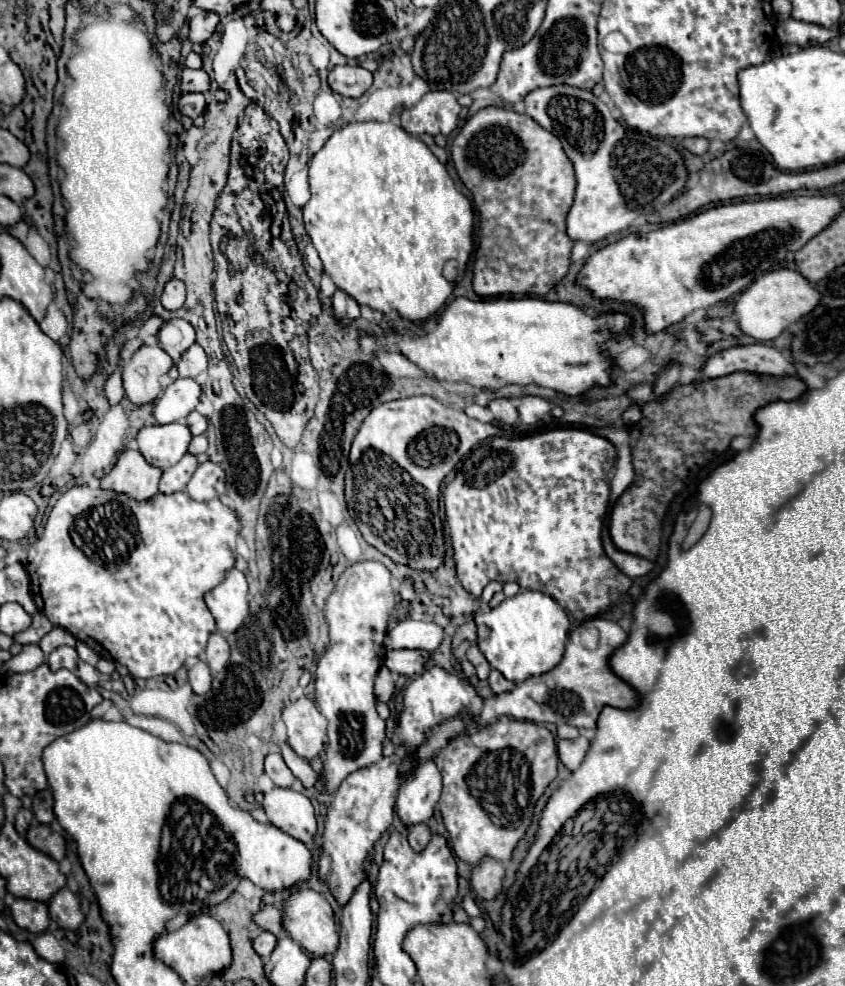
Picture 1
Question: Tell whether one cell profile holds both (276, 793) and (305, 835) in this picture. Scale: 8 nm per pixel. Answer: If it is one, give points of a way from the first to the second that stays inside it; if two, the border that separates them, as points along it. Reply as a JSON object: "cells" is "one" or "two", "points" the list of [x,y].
{"cells":"one","points":[[299,830]]}

